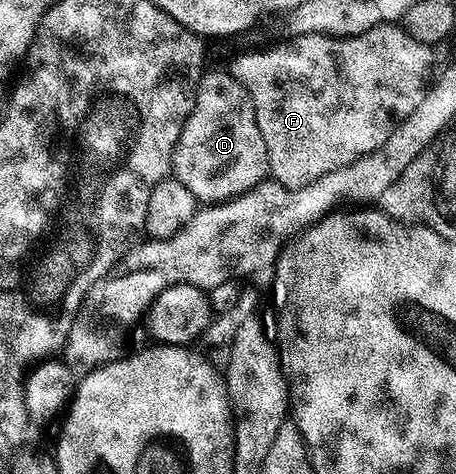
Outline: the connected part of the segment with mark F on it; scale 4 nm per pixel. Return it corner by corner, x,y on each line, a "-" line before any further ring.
371,24
362,30
360,34
349,35
347,37
335,37
329,34
298,34
293,38
287,38
284,42
279,42
276,46
267,46
264,50
247,50
244,54
239,54
229,65
229,72
242,84
245,92
253,100
253,112
257,116
257,128
261,128
261,140
265,140
265,152
267,153
267,168
270,177
276,182
280,182
285,188
296,190
313,185
321,176
329,172
337,172
345,169
349,164
353,164
359,158
366,158
369,154
374,154
382,148
385,140
395,131
399,123
404,122
417,108
421,108
421,102
425,100
429,83
432,81
433,73
431,69
435,66
435,54
430,45
421,40
413,40
409,32
404,30
399,24

